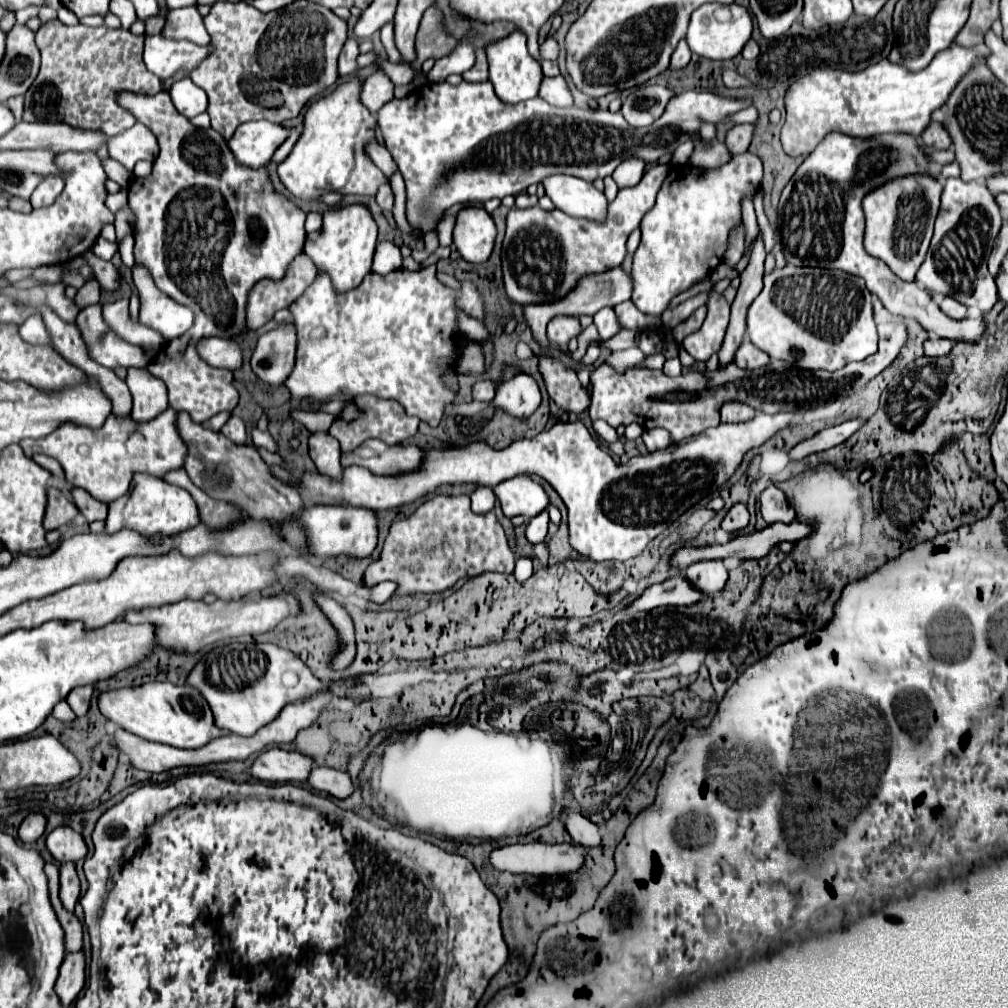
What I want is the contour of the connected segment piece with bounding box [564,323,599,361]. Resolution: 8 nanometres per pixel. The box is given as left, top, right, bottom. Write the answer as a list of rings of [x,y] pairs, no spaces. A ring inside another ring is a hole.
[[[592,323],[590,326],[583,329],[582,333],[580,334],[579,346],[577,350],[575,350],[574,352],[571,352],[568,349],[566,349],[564,350],[564,352],[572,359],[576,361],[580,361],[585,355],[590,342],[598,338],[599,338],[599,334],[598,334],[597,328],[594,325],[594,323]]]

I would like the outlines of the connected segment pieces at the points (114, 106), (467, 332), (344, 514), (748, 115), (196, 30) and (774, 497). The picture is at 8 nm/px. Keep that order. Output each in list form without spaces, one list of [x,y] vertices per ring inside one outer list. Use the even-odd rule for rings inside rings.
[[[58,19],[44,23],[36,33],[36,45],[42,53],[42,67],[38,77],[34,79],[32,87],[26,93],[24,105],[24,121],[46,121],[46,123],[66,123],[78,129],[98,129],[106,137],[114,137],[136,123],[136,117],[118,105],[118,97],[124,91],[140,93],[140,95],[156,95],[162,91],[162,83],[154,73],[144,69],[142,61],[142,47],[144,39],[134,37],[126,29],[112,29],[112,27],[66,27]]]
[[[456,311],[460,332],[468,339],[481,342],[490,339],[490,332],[479,321],[468,317],[463,311]]]
[[[314,505],[304,509],[304,525],[308,525],[308,545],[312,545],[312,553],[316,557],[338,557],[338,555],[352,555],[352,557],[368,557],[378,541],[376,529],[376,515],[372,511],[360,507],[340,507],[340,505]]]
[[[749,107],[748,109],[744,109],[732,115],[732,117],[730,117],[730,121],[734,124],[753,124],[757,120],[758,116],[759,113],[757,109],[755,107]]]
[[[182,7],[166,17],[166,27],[162,31],[166,37],[176,37],[176,39],[190,39],[198,45],[208,45],[210,35],[204,29],[204,17],[200,15],[198,7]]]
[[[768,485],[768,489],[762,491],[762,495],[760,495],[760,511],[762,511],[762,517],[768,523],[776,523],[776,521],[792,523],[796,519],[796,511],[790,505],[786,493],[780,491],[776,485]]]

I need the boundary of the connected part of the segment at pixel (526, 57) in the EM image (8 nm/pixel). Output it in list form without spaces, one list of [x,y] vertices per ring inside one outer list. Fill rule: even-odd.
[[[514,31],[512,35],[500,39],[498,43],[488,45],[486,55],[488,55],[488,63],[490,63],[490,81],[492,81],[494,91],[500,101],[504,101],[508,105],[518,105],[520,101],[538,97],[544,75],[542,75],[540,63],[536,63],[532,59],[532,55],[528,53],[526,35],[522,31]]]

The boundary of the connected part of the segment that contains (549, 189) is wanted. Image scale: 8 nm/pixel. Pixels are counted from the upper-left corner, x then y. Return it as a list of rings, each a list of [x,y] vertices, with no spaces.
[[[556,175],[546,177],[542,185],[546,189],[546,195],[554,201],[560,211],[596,223],[606,221],[608,199],[592,183],[570,175]]]

